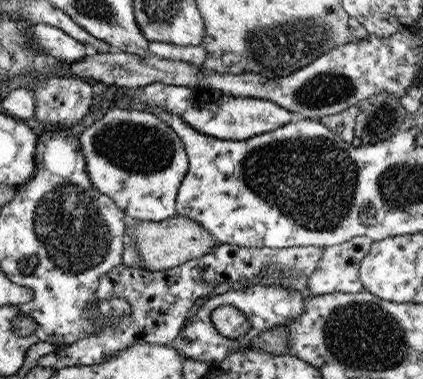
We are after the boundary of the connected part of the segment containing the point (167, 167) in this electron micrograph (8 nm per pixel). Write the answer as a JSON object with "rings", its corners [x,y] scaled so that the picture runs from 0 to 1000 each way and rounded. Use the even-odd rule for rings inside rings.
{"rings":[[[267,272],[262,280],[251,277],[246,290],[229,306],[229,314],[208,332],[184,364],[196,412],[203,422],[203,443],[210,456],[215,483],[262,530],[272,533],[279,549],[291,554],[305,580],[329,580],[329,583],[362,583],[381,586],[383,580],[395,580],[416,565],[416,520],[423,496],[428,493],[428,480],[444,454],[444,422],[442,404],[437,401],[437,388],[423,364],[423,356],[400,332],[385,314],[376,311],[371,303],[324,288],[310,288],[307,282],[293,280],[291,274]]]}

